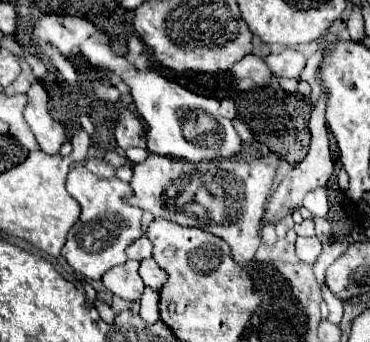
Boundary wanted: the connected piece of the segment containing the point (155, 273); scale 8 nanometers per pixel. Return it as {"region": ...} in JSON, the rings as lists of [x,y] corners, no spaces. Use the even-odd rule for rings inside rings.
{"region":[[[153,258],[141,260],[139,274],[141,274],[141,278],[143,278],[143,282],[145,282],[147,286],[151,286],[153,290],[161,290],[163,282],[165,282],[165,272],[157,266],[157,262],[155,262]]]}

